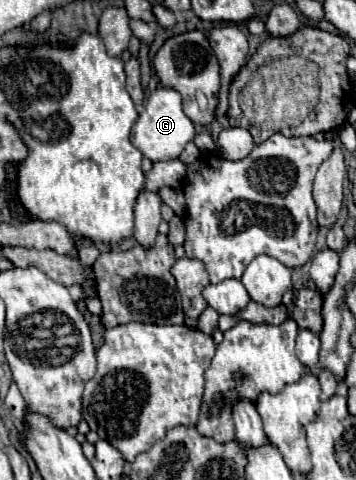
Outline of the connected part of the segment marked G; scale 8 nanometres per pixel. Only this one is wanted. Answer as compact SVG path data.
M158 86L146 100L142 114L132 126L132 144L152 162L178 158L184 146L194 138L194 124L182 110L182 96L166 86Z

